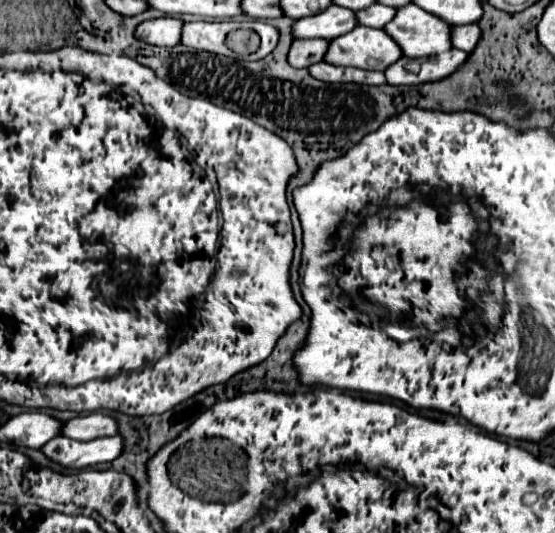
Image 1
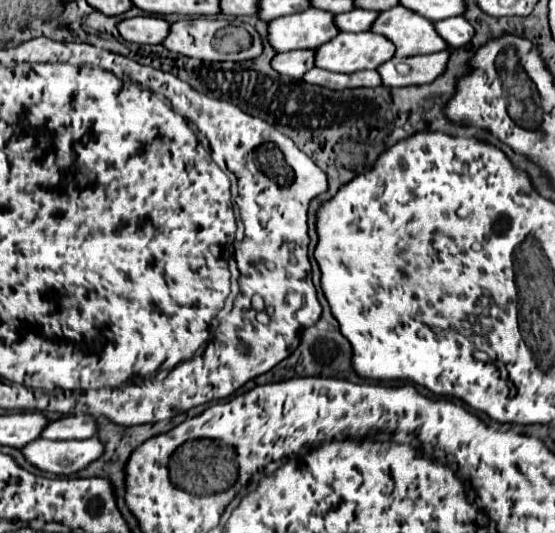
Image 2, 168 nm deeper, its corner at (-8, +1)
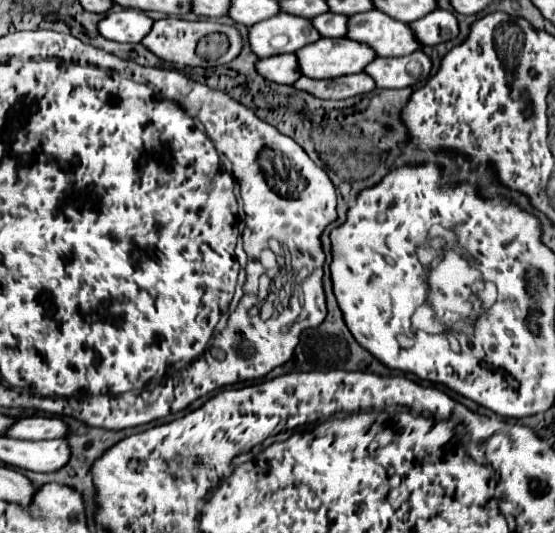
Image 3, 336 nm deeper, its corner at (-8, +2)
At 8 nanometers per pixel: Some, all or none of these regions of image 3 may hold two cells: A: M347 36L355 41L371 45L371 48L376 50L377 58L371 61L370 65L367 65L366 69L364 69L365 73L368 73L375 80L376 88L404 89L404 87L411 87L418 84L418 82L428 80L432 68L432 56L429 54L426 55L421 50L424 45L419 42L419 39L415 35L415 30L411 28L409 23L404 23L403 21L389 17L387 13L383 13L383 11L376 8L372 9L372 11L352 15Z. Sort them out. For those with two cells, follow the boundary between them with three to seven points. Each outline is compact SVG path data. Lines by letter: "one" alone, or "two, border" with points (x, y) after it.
A: two, border (420, 50), (403, 55), (377, 57)

